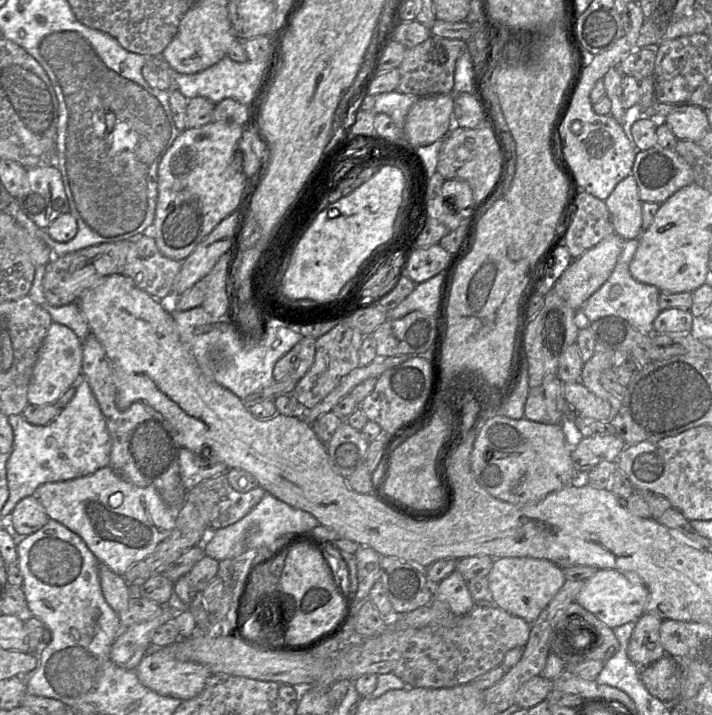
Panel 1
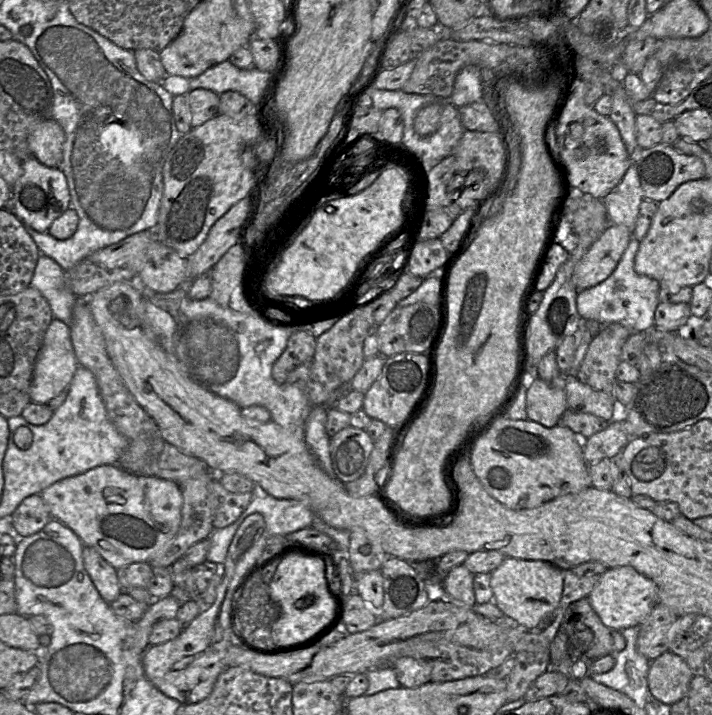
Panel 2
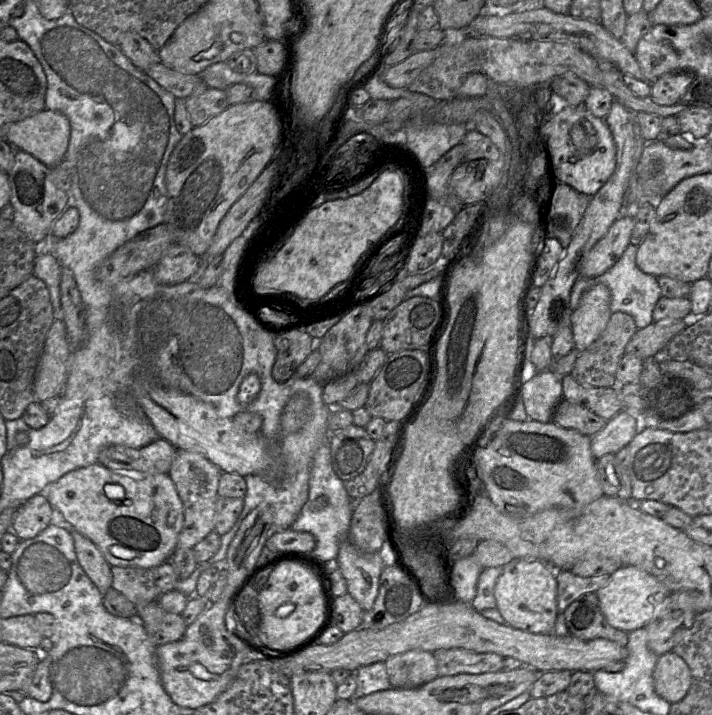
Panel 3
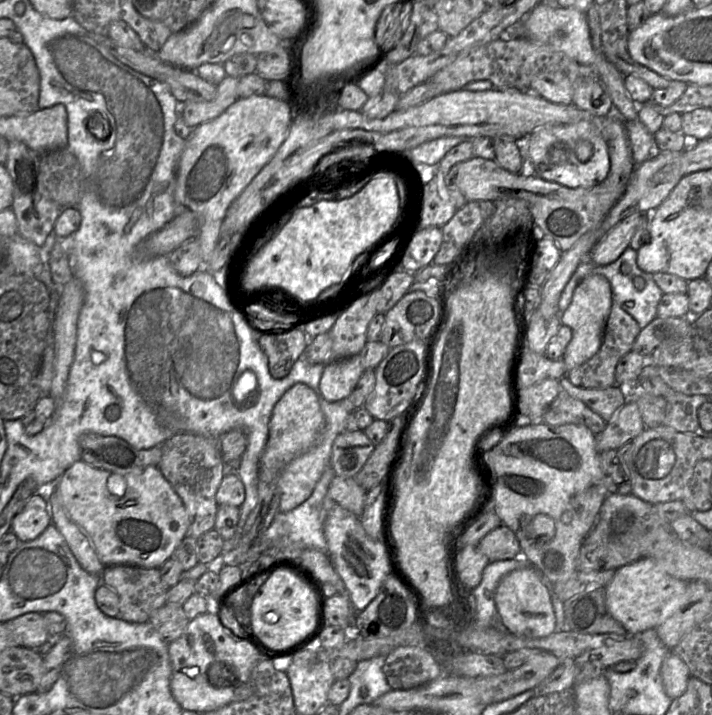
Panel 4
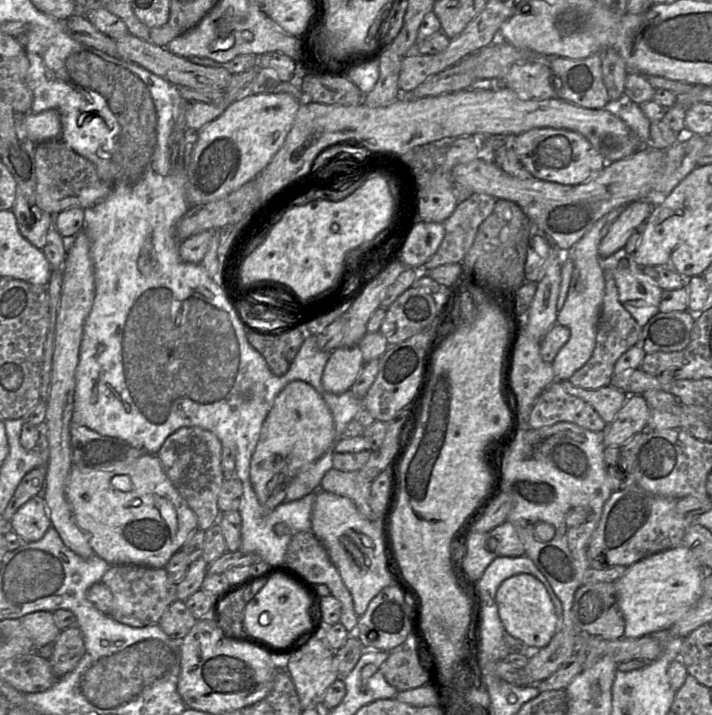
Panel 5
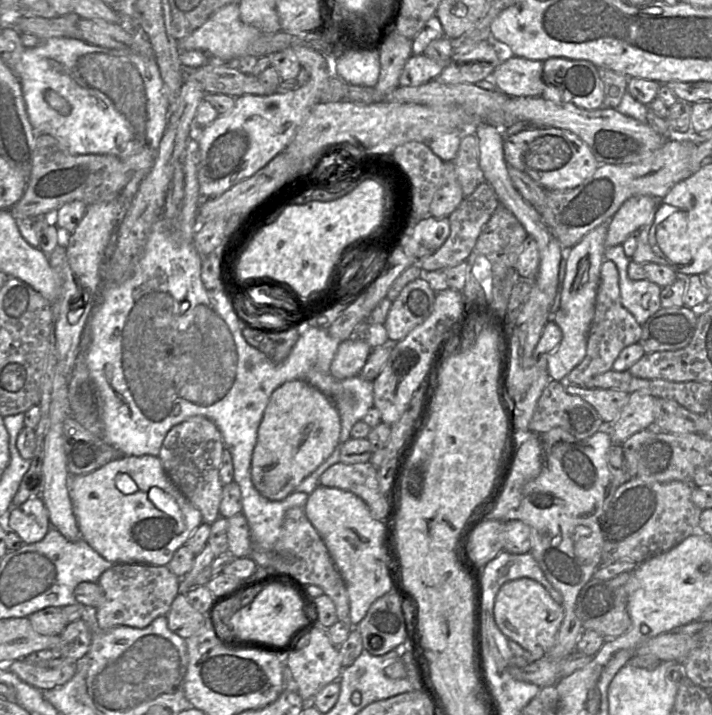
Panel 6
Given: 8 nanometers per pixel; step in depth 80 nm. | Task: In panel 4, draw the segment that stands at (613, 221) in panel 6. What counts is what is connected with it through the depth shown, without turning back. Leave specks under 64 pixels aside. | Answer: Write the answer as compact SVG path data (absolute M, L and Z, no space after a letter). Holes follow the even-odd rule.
M635 212L619 221L594 246L590 260L598 266L616 261L629 246L642 214L644 213Z

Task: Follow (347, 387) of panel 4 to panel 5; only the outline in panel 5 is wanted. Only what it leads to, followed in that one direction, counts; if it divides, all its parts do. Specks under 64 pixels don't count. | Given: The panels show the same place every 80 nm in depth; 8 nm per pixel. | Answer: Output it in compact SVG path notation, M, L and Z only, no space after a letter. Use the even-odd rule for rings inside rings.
M359 346L335 349L331 352L322 375L324 388L337 395L350 390L364 364Z

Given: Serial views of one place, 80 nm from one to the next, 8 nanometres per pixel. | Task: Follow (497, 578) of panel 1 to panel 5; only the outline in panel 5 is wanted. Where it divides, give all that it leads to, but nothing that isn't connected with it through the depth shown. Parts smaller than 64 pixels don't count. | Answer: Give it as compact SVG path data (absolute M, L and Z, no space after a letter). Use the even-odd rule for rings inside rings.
M520 573L504 580L498 588L496 602L504 630L531 651L545 647L559 628L559 618L546 588L530 574Z

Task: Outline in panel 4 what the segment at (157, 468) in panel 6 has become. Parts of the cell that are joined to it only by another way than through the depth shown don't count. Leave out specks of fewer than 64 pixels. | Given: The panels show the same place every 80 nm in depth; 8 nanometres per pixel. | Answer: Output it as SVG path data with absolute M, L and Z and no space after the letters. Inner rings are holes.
M79 460L61 475L55 489L70 519L88 535L102 564L160 568L187 536L188 513L159 466L122 470L127 472L120 475Z

